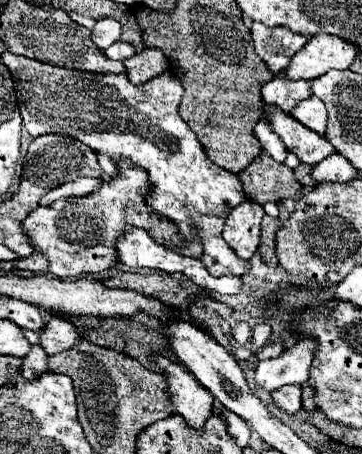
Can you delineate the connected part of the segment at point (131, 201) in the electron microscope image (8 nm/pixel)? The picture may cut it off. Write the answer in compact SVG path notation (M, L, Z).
M121 160L119 178L103 182L99 192L85 198L57 200L51 206L39 206L23 220L23 232L29 238L33 252L45 254L49 260L49 272L57 278L75 278L87 272L101 272L117 262L115 240L125 224L145 228L157 244L177 244L183 256L201 256L201 244L197 240L181 240L177 228L165 220L165 216L153 212L145 204L145 188L149 178L143 168Z

